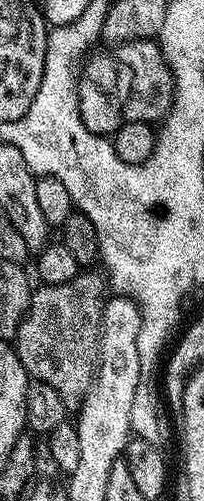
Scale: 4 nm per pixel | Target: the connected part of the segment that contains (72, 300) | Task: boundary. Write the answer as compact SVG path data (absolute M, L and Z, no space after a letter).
M82 270L72 282L64 286L42 284L30 294L30 305L26 316L19 324L16 337L16 351L31 381L52 386L68 410L78 410L98 374L98 339L102 325L102 311L108 299L108 280L101 271Z

